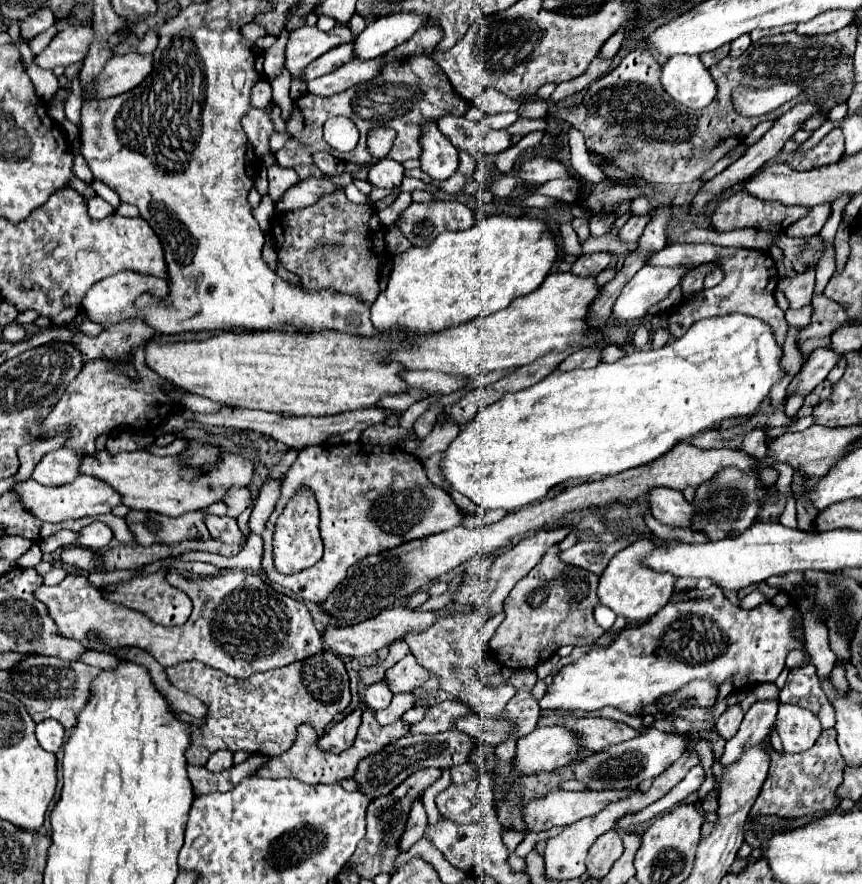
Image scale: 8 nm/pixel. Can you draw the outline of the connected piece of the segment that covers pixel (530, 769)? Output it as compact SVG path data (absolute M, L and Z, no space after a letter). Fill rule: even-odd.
M561 726L535 728L531 734L519 738L515 766L507 783L511 785L521 776L553 772L579 756L581 746L571 730Z

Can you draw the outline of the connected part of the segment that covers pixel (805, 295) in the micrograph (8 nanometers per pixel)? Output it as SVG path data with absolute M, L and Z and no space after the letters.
M809 270L805 274L799 274L793 278L780 279L777 290L783 290L783 294L789 300L791 310L799 310L799 308L811 304L813 286L815 286L815 274Z

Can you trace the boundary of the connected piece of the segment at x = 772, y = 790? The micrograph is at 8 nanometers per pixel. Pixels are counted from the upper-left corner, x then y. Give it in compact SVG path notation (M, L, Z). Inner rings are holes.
M823 730L819 740L815 742L813 748L809 748L807 752L801 754L777 754L773 748L769 748L771 752L771 768L769 768L769 776L761 788L761 794L757 798L757 802L751 808L751 818L755 816L779 816L779 818L801 818L801 816L813 816L819 812L831 812L835 808L839 808L839 798L837 798L837 788L843 782L843 756L839 754L839 746L835 742L837 734L835 730Z

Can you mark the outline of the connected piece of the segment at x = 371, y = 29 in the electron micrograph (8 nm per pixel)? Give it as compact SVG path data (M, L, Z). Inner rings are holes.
M391 14L369 22L353 40L353 58L373 60L409 40L427 22L421 14Z

